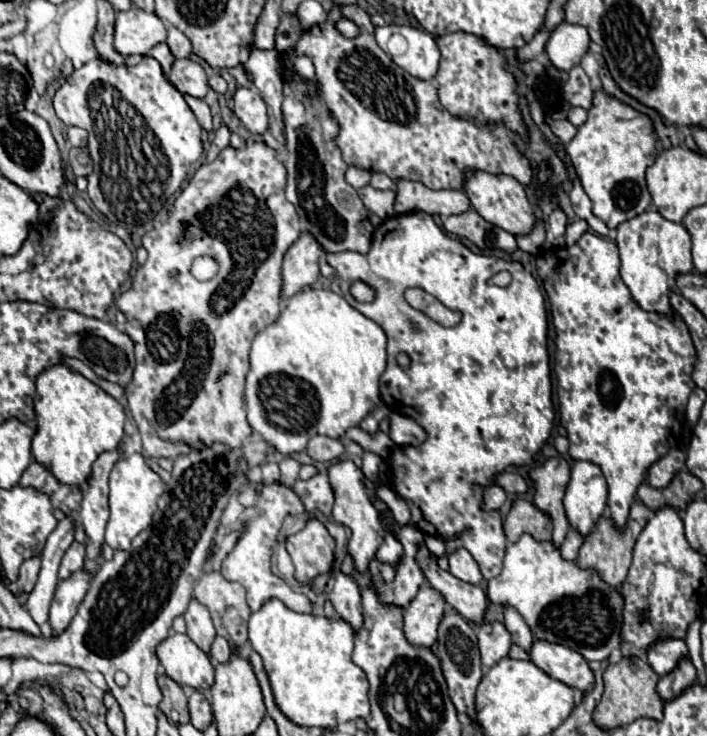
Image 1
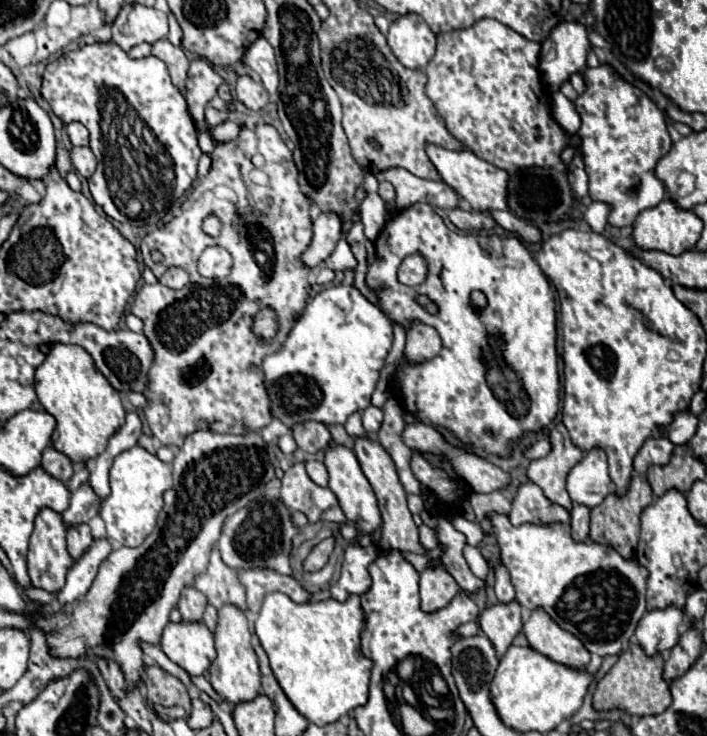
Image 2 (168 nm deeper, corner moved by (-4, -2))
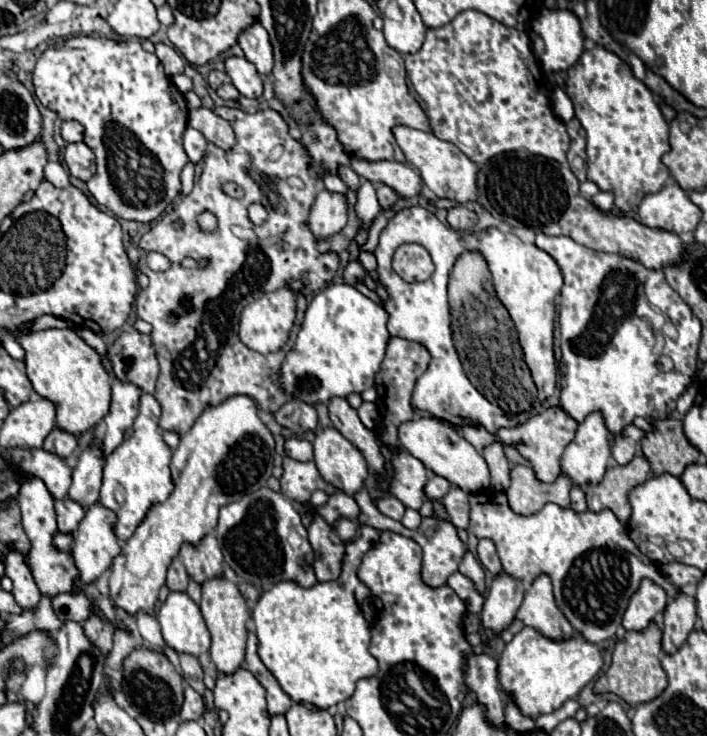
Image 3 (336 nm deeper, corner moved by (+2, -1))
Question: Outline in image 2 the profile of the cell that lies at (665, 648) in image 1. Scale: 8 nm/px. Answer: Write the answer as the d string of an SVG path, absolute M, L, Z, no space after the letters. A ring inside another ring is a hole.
M675 607L663 611L649 611L639 621L635 637L647 655L671 651L679 643L683 619L683 611Z

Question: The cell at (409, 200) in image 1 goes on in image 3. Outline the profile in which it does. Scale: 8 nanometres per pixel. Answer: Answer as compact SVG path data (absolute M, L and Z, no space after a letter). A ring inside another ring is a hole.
M351 158L351 168L365 180L369 182L383 182L395 192L399 192L403 198L411 198L421 194L423 180L417 176L413 168L401 162L369 162L369 160L359 160Z

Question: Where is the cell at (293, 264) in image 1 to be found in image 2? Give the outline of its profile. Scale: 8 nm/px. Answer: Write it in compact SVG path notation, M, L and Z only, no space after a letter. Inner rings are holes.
M321 213L313 221L313 239L307 247L307 251L301 255L301 263L307 269L317 267L323 263L335 249L337 241L343 237L339 217L331 217L331 213Z

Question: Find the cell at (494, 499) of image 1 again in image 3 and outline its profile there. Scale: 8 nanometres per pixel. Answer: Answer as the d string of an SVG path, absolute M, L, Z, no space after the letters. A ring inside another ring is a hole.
M489 538L479 540L477 554L479 554L481 564L483 564L483 566L493 574L493 576L495 576L497 572L501 572L501 560L499 560L499 556L497 556L497 550L495 550L493 540L489 540Z

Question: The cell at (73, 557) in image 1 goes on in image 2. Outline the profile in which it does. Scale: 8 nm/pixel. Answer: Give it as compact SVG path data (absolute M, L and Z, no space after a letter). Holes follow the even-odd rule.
M77 525L67 529L67 551L77 561L93 543L89 525Z

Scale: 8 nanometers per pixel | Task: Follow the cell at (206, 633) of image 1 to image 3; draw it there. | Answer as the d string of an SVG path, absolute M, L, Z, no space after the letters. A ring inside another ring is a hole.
M173 558L169 568L167 568L167 588L169 590L177 590L177 592L185 592L187 590L187 572L185 566L181 564L179 558Z

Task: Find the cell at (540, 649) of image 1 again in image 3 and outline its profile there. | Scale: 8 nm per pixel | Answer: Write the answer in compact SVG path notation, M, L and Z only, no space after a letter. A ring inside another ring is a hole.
M539 574L529 590L525 592L525 600L517 610L517 618L531 628L537 628L541 634L551 640L563 640L573 636L573 626L565 618L565 614L557 608L553 598L551 578L547 574Z

